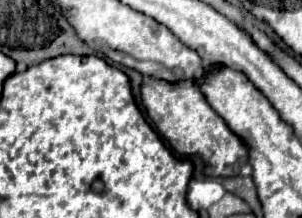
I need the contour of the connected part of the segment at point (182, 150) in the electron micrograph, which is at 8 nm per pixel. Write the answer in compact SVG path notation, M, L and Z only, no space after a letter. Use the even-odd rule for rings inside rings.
M151 80L143 84L143 104L149 118L165 140L179 154L199 154L205 160L205 172L209 176L235 176L239 174L239 162L247 162L245 144L227 128L225 120L207 104L205 96L191 82L167 84L163 80Z

